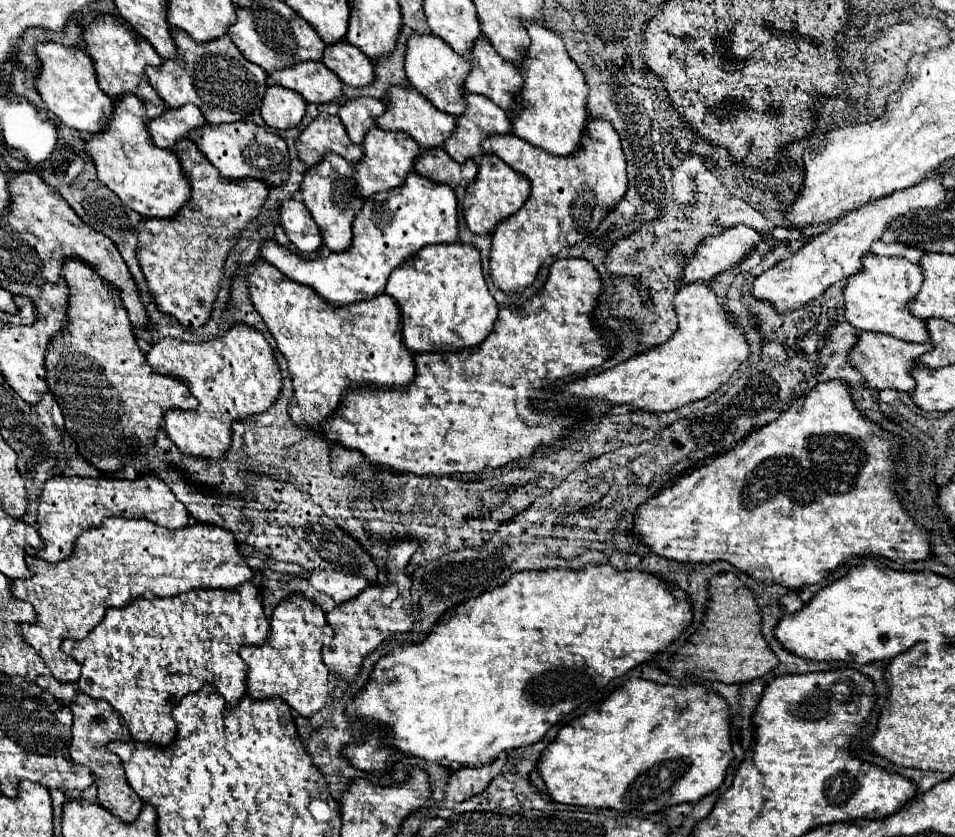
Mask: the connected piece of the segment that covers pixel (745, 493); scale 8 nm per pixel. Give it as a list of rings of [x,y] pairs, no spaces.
[[[825,382],[825,384],[819,384],[815,390],[811,390],[809,394],[795,400],[785,412],[779,414],[779,418],[761,426],[759,430],[753,430],[743,440],[743,444],[727,450],[725,454],[715,456],[713,460],[703,462],[701,466],[693,468],[685,476],[679,476],[669,488],[663,488],[661,492],[657,492],[657,496],[653,496],[643,506],[639,506],[639,510],[635,510],[633,526],[627,530],[627,534],[633,536],[637,542],[655,550],[657,556],[663,556],[667,560],[703,562],[703,564],[711,564],[715,560],[725,560],[725,562],[733,564],[737,570],[749,574],[751,578],[755,578],[763,584],[781,584],[789,590],[799,590],[805,584],[817,584],[817,582],[825,580],[831,570],[841,566],[851,556],[873,554],[873,556],[883,556],[883,558],[889,558],[889,560],[895,560],[901,564],[927,560],[927,558],[931,558],[931,546],[929,546],[931,536],[927,534],[925,528],[915,524],[911,520],[911,516],[905,512],[905,508],[901,506],[899,492],[897,492],[899,490],[897,478],[891,476],[893,468],[897,466],[895,454],[899,454],[899,440],[895,436],[891,436],[889,432],[881,430],[879,426],[875,426],[873,422],[867,422],[859,412],[855,412],[855,408],[851,406],[851,396],[847,392],[847,386],[843,386],[843,382]]]

